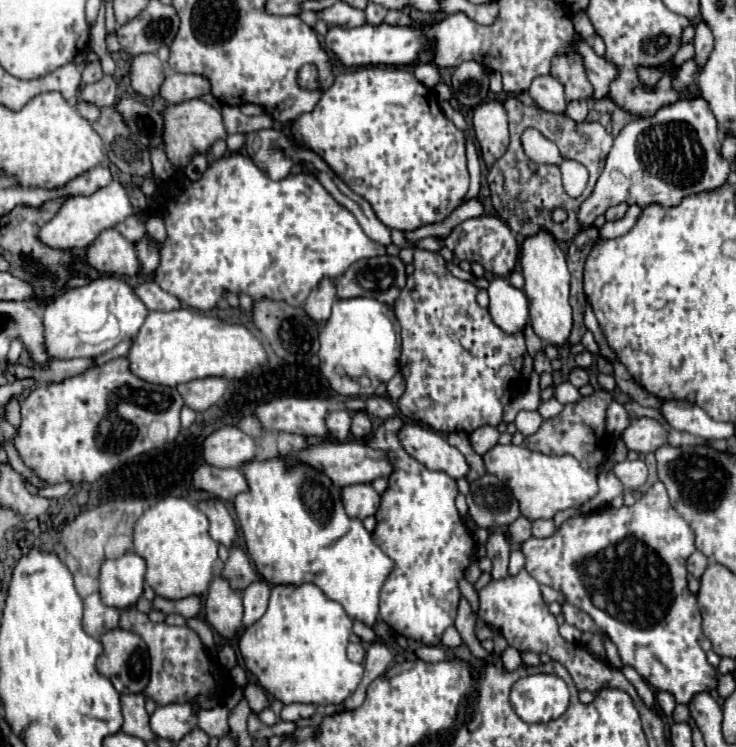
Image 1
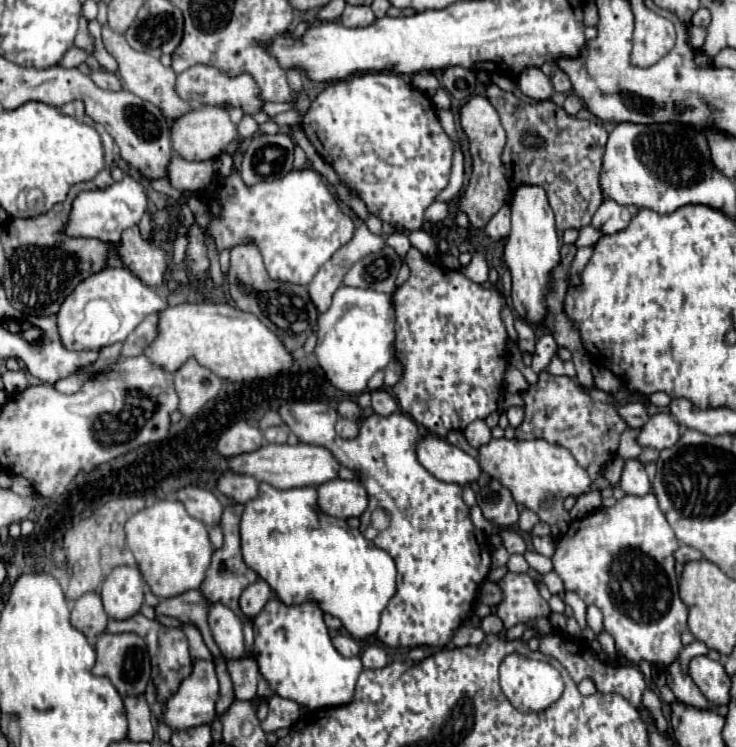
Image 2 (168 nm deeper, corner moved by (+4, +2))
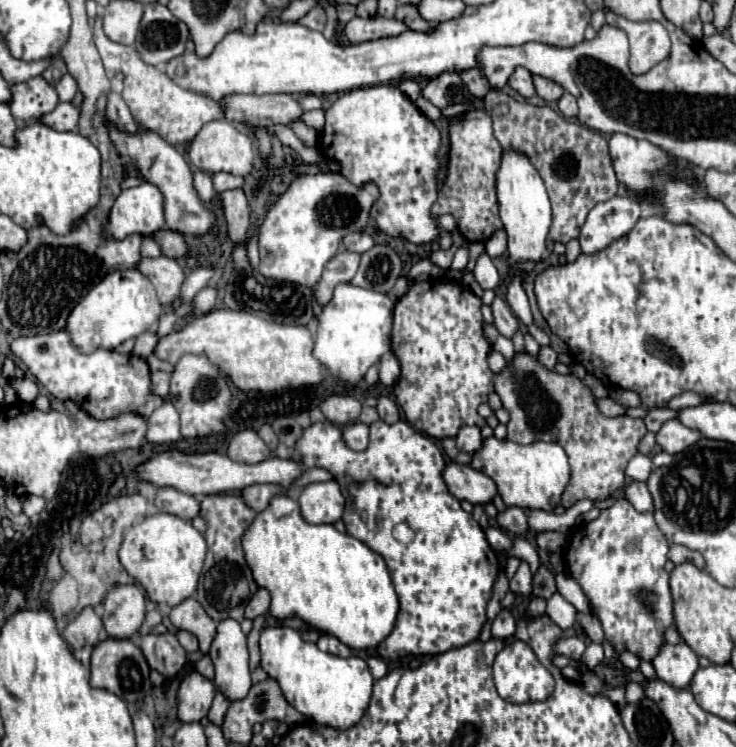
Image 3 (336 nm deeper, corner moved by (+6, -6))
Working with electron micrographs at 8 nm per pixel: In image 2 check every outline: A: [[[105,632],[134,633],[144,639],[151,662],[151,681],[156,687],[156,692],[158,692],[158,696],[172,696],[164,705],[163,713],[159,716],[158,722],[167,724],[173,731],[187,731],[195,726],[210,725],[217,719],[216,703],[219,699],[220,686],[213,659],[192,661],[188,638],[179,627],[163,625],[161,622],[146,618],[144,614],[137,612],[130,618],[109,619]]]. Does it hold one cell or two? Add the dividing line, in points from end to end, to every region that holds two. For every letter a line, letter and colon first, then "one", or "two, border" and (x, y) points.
A: two, border (193, 661), (192, 671), (177, 687), (172, 696)

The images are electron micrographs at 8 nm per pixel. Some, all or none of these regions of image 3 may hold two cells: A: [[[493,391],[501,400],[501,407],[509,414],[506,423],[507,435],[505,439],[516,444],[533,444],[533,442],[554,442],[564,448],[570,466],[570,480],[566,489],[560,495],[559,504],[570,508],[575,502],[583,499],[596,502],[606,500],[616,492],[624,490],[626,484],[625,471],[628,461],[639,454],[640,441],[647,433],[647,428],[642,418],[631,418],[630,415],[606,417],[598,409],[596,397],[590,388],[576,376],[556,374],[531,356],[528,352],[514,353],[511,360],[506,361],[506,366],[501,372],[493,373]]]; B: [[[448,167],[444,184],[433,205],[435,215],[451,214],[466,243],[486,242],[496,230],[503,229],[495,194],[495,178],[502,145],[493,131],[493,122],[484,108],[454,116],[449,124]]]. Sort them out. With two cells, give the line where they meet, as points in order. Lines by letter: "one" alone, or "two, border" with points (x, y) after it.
A: one
B: one

